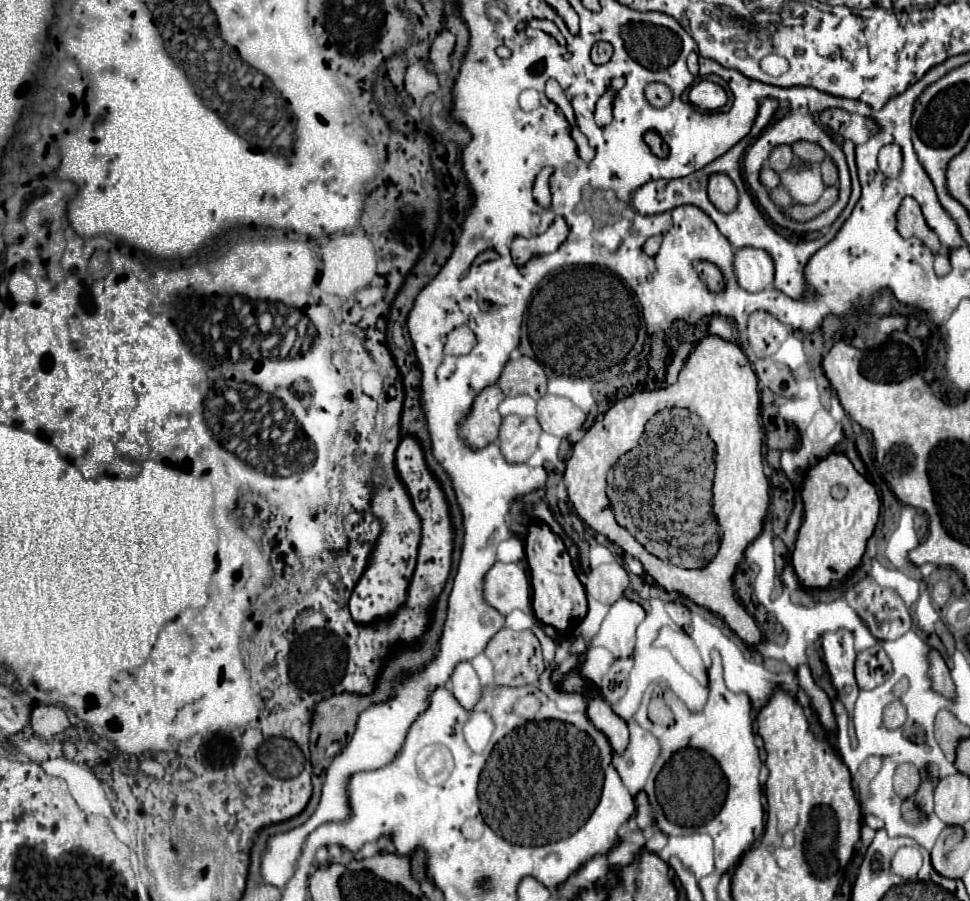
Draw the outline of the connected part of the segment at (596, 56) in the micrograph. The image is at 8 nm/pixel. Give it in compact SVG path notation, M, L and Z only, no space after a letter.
M597 42L591 50L591 60L595 64L605 64L613 54L613 46L609 42Z

